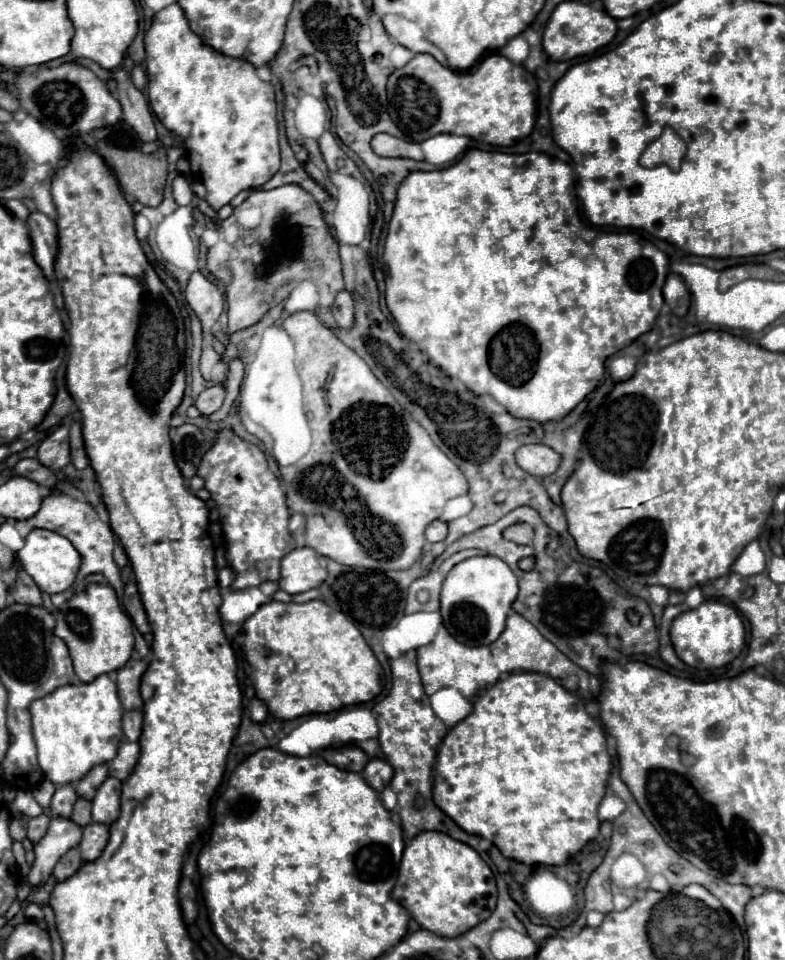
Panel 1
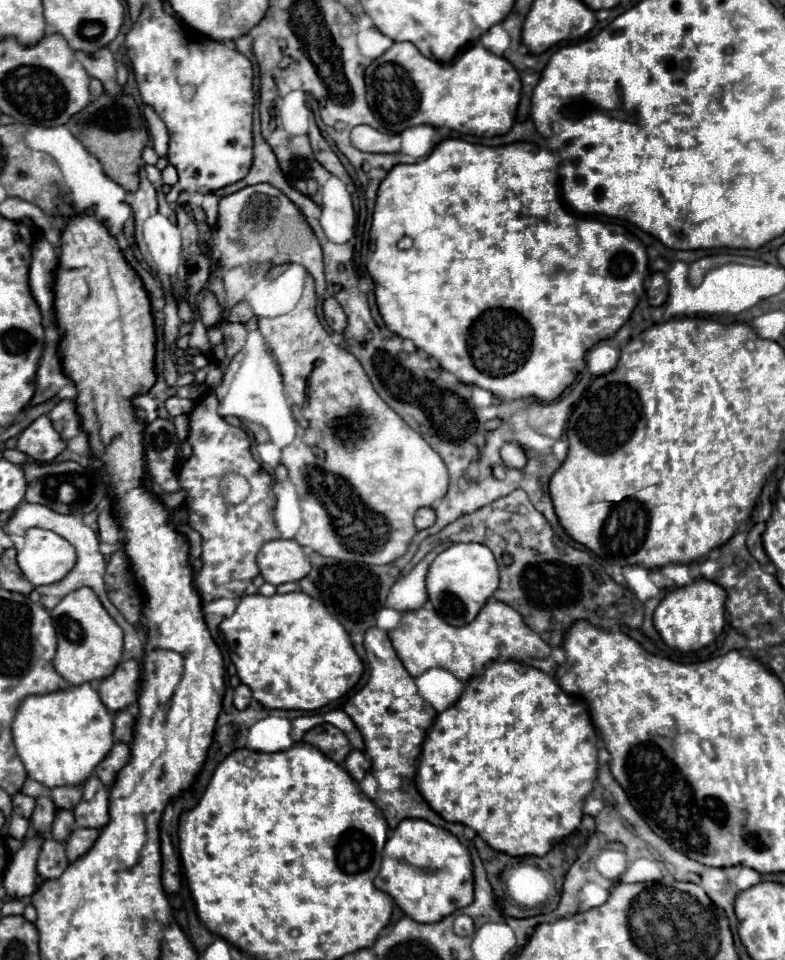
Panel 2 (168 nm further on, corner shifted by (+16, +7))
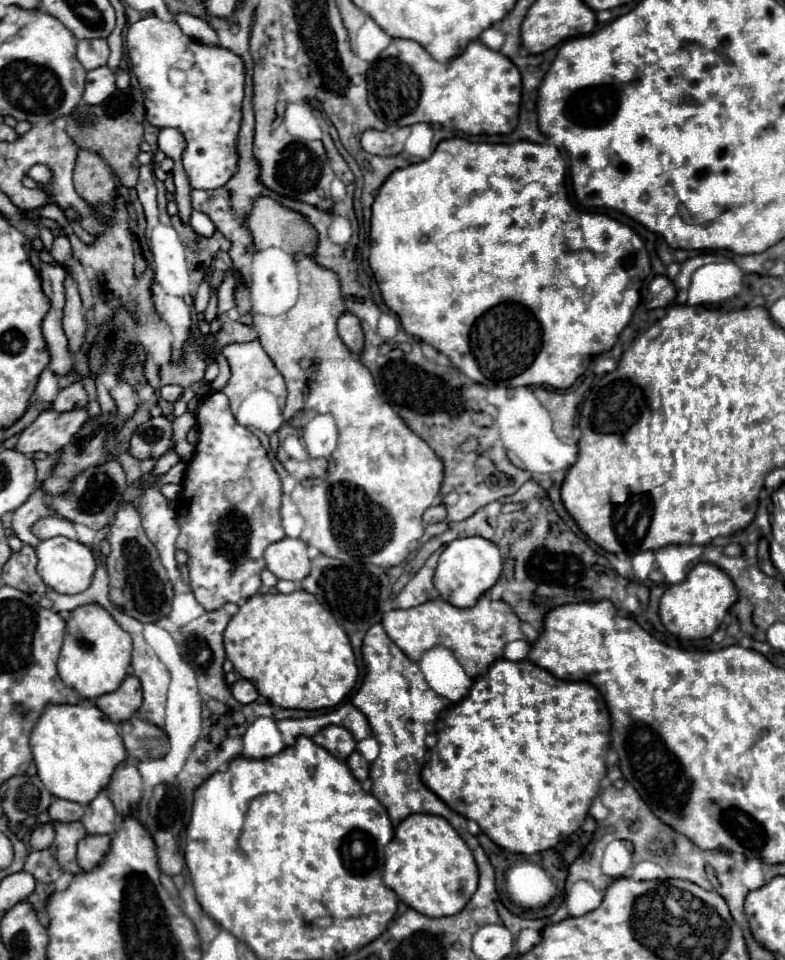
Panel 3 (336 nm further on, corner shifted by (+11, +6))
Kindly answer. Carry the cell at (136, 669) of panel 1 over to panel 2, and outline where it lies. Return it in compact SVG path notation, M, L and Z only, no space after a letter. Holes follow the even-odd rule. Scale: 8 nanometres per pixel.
M130 659L130 661L120 663L110 677L102 679L98 693L100 693L104 707L110 713L116 713L116 711L126 709L128 705L134 705L138 701L138 693L140 693L138 661Z

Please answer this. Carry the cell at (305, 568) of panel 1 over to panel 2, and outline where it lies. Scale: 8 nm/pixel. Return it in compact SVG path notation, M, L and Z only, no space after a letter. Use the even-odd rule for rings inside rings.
M292 539L268 541L258 553L258 567L262 577L272 585L300 581L310 573L304 549Z

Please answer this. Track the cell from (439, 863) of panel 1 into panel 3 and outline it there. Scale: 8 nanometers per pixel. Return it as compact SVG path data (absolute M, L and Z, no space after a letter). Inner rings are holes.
M411 814L397 826L393 840L385 848L383 884L391 888L407 906L411 906L423 916L429 918L453 916L465 908L465 904L477 890L477 864L467 844L461 840L461 836L445 818L431 814Z

